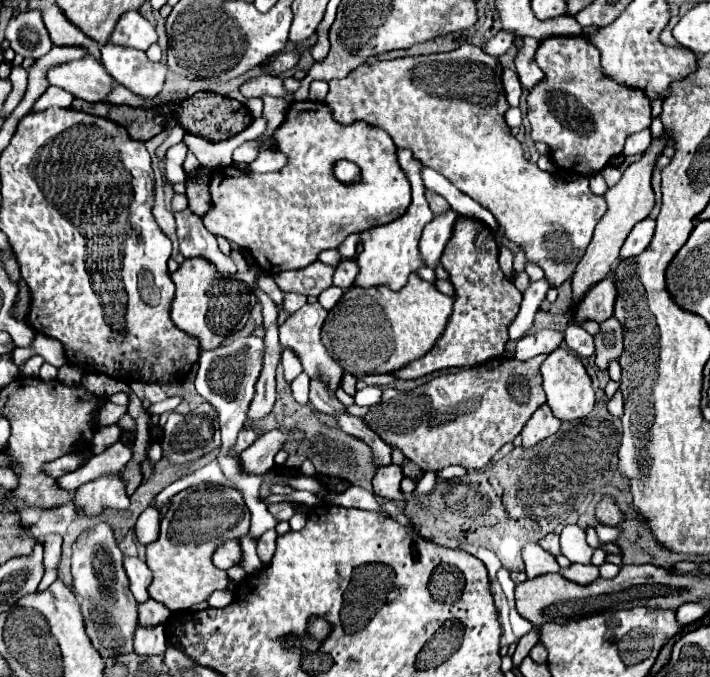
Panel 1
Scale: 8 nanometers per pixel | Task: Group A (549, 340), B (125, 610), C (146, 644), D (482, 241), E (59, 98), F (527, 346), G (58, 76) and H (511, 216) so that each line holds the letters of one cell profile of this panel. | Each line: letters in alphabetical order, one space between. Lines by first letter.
A F
B
C
D
E
G
H

